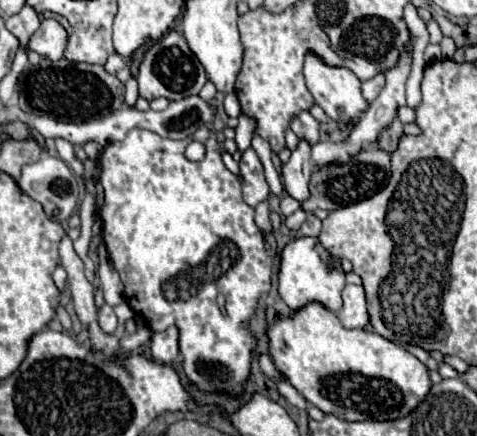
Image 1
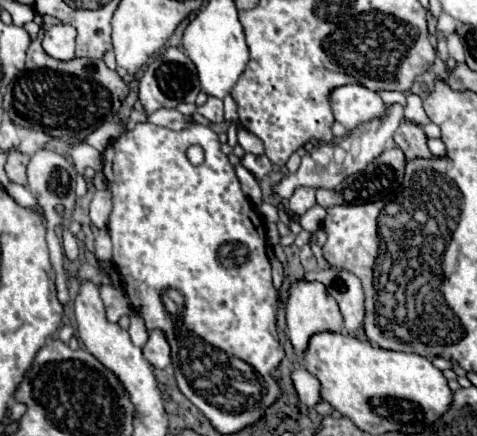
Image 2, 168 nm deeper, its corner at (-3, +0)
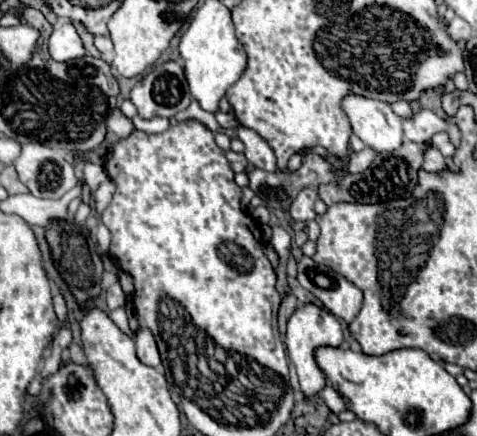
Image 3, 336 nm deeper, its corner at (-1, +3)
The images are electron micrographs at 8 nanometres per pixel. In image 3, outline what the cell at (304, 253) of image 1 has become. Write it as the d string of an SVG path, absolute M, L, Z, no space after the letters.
M304 303L304 305L296 307L292 317L288 319L288 331L286 331L286 347L288 347L292 363L296 365L300 389L306 397L316 395L326 385L326 377L314 361L314 349L320 345L334 345L336 347L342 343L342 329L340 329L338 319L334 315L320 315L320 313L322 313L322 309L316 303Z

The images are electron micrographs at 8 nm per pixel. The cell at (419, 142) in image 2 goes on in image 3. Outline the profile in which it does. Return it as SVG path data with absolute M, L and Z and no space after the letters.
M426 145L426 153L424 153L424 165L422 165L426 171L442 171L446 169L446 163L444 163L444 157L442 153L432 147L432 145Z

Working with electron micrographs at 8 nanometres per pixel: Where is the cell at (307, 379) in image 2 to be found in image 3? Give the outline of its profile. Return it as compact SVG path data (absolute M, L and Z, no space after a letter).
M326 385L324 389L322 389L322 393L318 393L322 399L324 399L324 403L328 405L328 409L330 411L334 411L334 413L340 413L340 411L344 411L346 409L346 405L344 405L344 401L342 401L342 397L330 387L330 385Z

